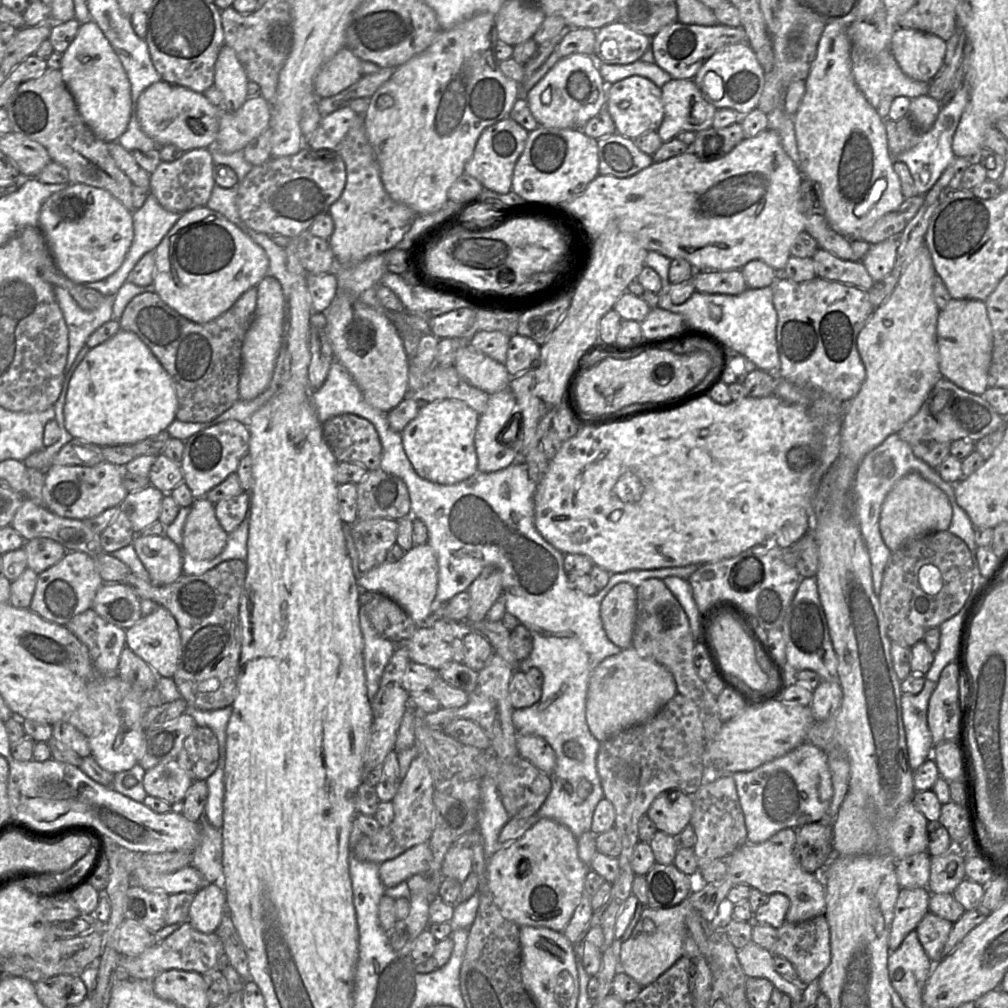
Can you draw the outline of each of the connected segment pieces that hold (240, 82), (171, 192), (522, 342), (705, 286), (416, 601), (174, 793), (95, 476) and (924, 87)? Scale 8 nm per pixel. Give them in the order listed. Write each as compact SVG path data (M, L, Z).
M224 44L215 63L214 85L222 92L222 108L238 110L247 99L248 77L235 50Z
M194 148L171 162L161 161L150 174L150 192L167 211L183 214L208 202L214 187L214 162L208 148Z
M519 334L510 337L504 363L511 377L533 367L540 354L540 345L533 339Z
M740 269L695 271L695 290L707 294L738 295L747 289Z
M425 543L414 545L397 562L383 562L365 572L357 580L360 590L382 593L397 602L411 617L417 627L430 614L438 587L438 562L432 547Z
M177 759L159 763L147 770L143 778L146 793L170 805L184 800L192 782Z
M105 461L95 466L51 465L45 473L44 507L60 517L77 520L118 507L129 493L122 484L123 467Z
M854 49L852 74L856 85L875 109L884 97L913 99L929 91L929 83L913 80L902 72L890 49L876 55Z

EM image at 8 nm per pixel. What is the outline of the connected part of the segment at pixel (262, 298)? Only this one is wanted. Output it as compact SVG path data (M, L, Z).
M266 275L257 284L255 315L242 344L238 384L240 400L253 400L268 388L282 346L285 311L286 304L280 282Z

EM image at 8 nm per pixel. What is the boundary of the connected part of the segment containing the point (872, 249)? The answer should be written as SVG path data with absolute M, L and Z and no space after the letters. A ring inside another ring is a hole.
M889 237L870 245L861 262L874 282L882 280L893 269L898 247L898 237Z

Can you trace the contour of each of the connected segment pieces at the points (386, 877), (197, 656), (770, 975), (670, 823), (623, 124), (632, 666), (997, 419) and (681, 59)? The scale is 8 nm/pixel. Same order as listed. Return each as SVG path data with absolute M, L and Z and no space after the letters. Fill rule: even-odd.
M428 842L413 846L399 856L379 864L381 882L388 888L406 882L416 874L425 875L431 861L432 852Z
M227 560L201 575L184 574L169 585L154 585L130 573L123 581L140 599L152 600L166 608L175 618L180 632L180 655L173 680L187 706L212 711L232 705L237 695L237 680L241 653L240 597L247 566L245 561Z
M754 942L737 949L737 958L747 977L765 978L774 988L783 994L788 994L794 1004L799 1003L802 997L802 985L791 982L782 977L774 968L774 955Z
M680 790L660 793L649 806L646 815L658 831L678 837L690 825L693 812L692 797Z
M630 76L606 86L605 111L614 122L616 132L630 139L657 131L664 117L661 89L642 76Z
M629 646L605 658L593 670L586 697L588 728L596 740L602 743L627 727L652 719L676 693L676 683L669 670L640 656Z
M942 377L930 391L919 411L897 434L911 446L923 441L951 443L958 439L968 439L976 442L1004 425L1006 427L1006 417L998 414L982 395L968 392Z
M678 21L660 29L651 37L650 48L654 63L667 72L672 79L693 80L702 64L724 46L746 42L747 36L742 26L728 27L722 24L714 26L687 25Z

